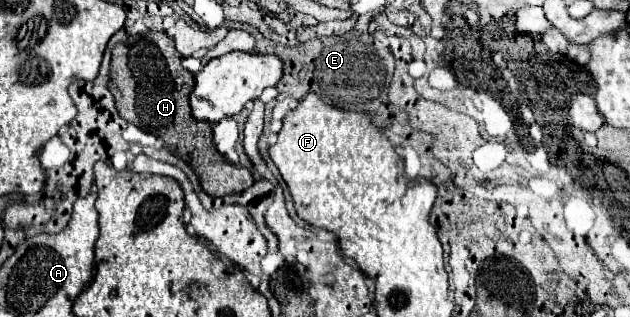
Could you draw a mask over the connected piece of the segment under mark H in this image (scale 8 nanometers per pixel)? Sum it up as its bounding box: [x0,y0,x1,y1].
[109,31,255,197]

